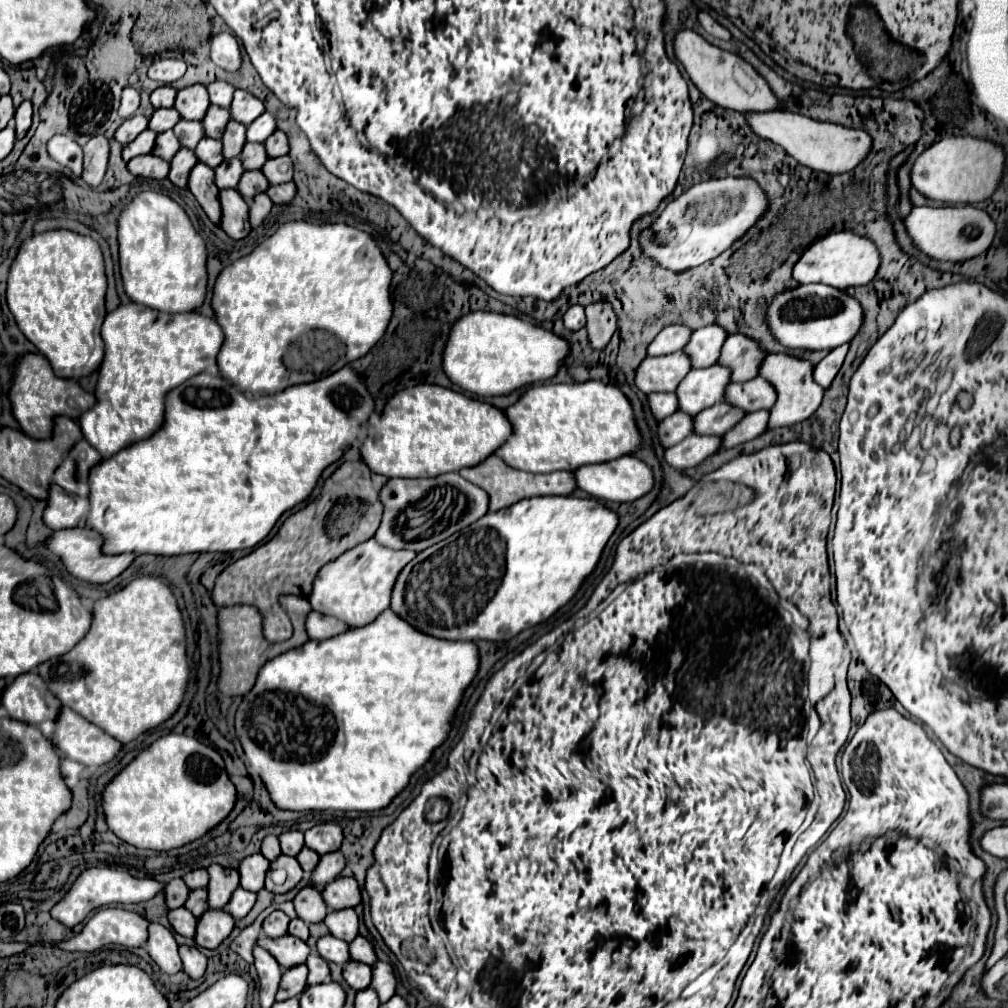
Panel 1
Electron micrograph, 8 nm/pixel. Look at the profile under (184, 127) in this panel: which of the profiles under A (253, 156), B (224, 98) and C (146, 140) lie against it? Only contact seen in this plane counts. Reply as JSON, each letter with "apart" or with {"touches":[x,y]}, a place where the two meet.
{"A":"apart","B":"apart","C":"apart"}

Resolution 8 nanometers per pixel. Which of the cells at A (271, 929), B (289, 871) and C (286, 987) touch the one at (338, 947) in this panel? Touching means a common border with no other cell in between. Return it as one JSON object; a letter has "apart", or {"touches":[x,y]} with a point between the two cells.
{"A":"apart","B":"apart","C":"apart"}

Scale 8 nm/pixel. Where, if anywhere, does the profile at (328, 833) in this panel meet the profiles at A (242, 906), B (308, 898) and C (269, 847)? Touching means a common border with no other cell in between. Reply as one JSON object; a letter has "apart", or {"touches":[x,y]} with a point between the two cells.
{"A":"apart","B":"apart","C":"apart"}

